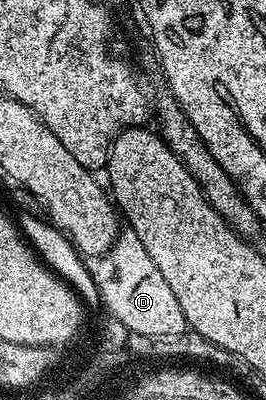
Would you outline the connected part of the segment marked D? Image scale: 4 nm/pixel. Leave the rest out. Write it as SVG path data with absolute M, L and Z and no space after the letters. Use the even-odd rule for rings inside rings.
M131 230L121 231L111 250L99 257L98 264L100 269L96 268L94 275L103 311L108 311L111 319L122 322L129 333L140 334L143 338L171 338L188 328L178 298L174 298L166 278L162 278L154 262L150 262L150 254L146 254L146 246L142 246L138 234Z

